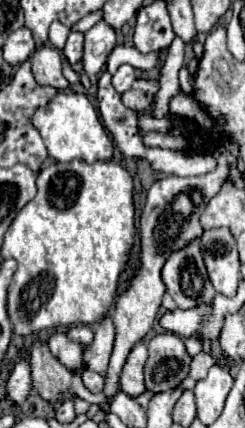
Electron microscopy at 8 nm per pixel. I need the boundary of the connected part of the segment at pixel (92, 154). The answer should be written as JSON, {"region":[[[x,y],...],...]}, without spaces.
{"region":[[[64,90],[58,92],[56,100],[52,100],[52,104],[36,110],[32,122],[40,130],[40,136],[44,138],[48,154],[58,162],[72,162],[76,158],[86,160],[86,162],[112,160],[112,154],[114,154],[112,138],[104,130],[96,108],[86,98],[86,94],[76,94],[76,92],[68,94]]]}

